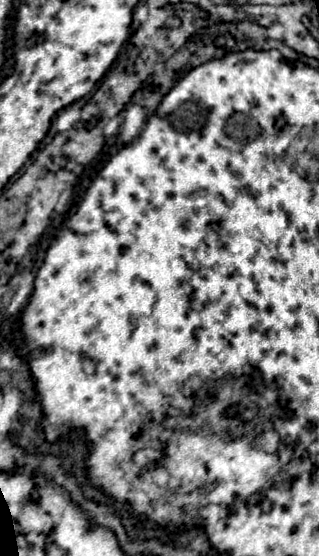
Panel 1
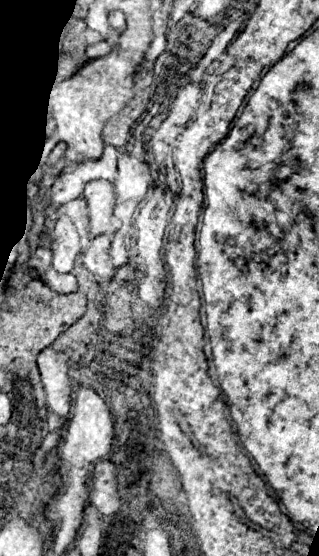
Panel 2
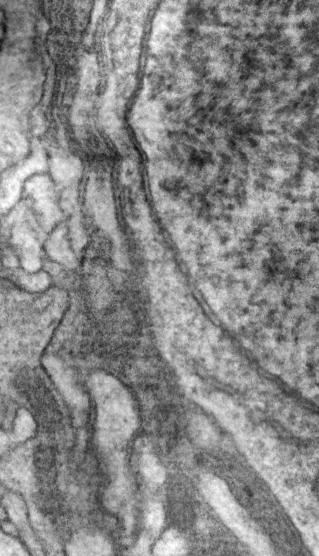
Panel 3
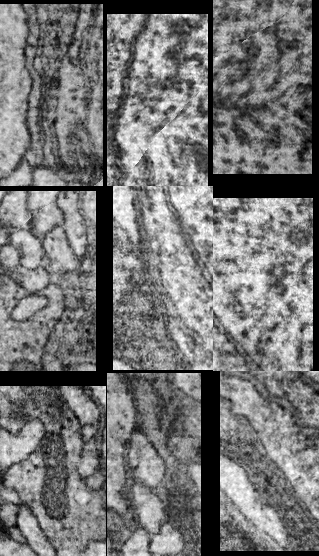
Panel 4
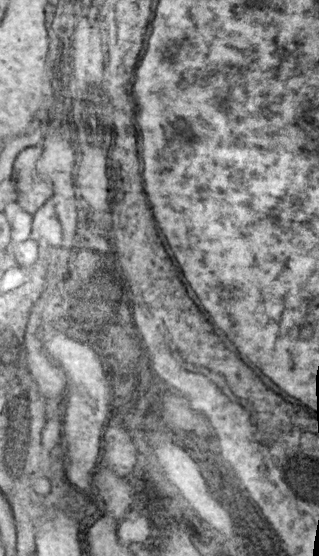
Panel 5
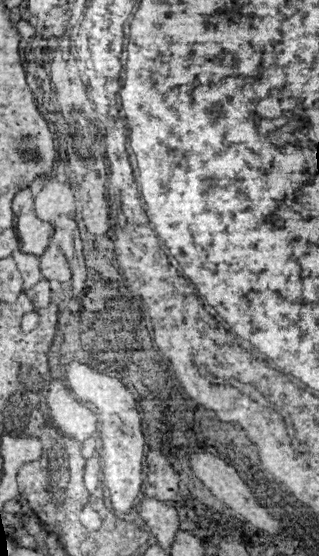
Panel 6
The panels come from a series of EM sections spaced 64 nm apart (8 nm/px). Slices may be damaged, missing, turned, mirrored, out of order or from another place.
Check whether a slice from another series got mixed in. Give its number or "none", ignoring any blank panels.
1

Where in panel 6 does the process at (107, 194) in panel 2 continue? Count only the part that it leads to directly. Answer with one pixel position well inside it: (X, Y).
(35, 234)

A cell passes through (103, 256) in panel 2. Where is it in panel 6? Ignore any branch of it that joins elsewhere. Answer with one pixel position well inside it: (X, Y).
(54, 265)

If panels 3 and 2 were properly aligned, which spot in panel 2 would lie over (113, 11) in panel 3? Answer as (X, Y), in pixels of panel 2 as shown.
(229, 56)

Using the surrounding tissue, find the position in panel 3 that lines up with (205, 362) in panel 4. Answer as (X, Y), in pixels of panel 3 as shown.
(188, 371)

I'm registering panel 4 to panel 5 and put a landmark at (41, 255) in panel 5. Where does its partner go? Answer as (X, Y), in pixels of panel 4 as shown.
(54, 281)

